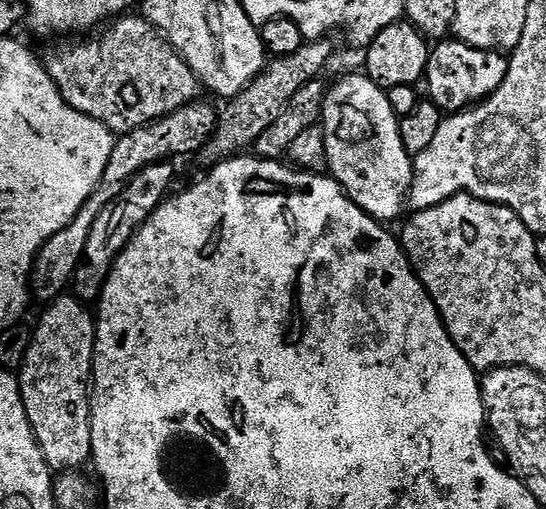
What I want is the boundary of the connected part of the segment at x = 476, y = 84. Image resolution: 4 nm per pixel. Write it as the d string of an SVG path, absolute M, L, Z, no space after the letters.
M444 39L431 49L425 74L426 96L444 114L461 113L487 100L505 83L509 61L502 52L469 47L463 41Z

